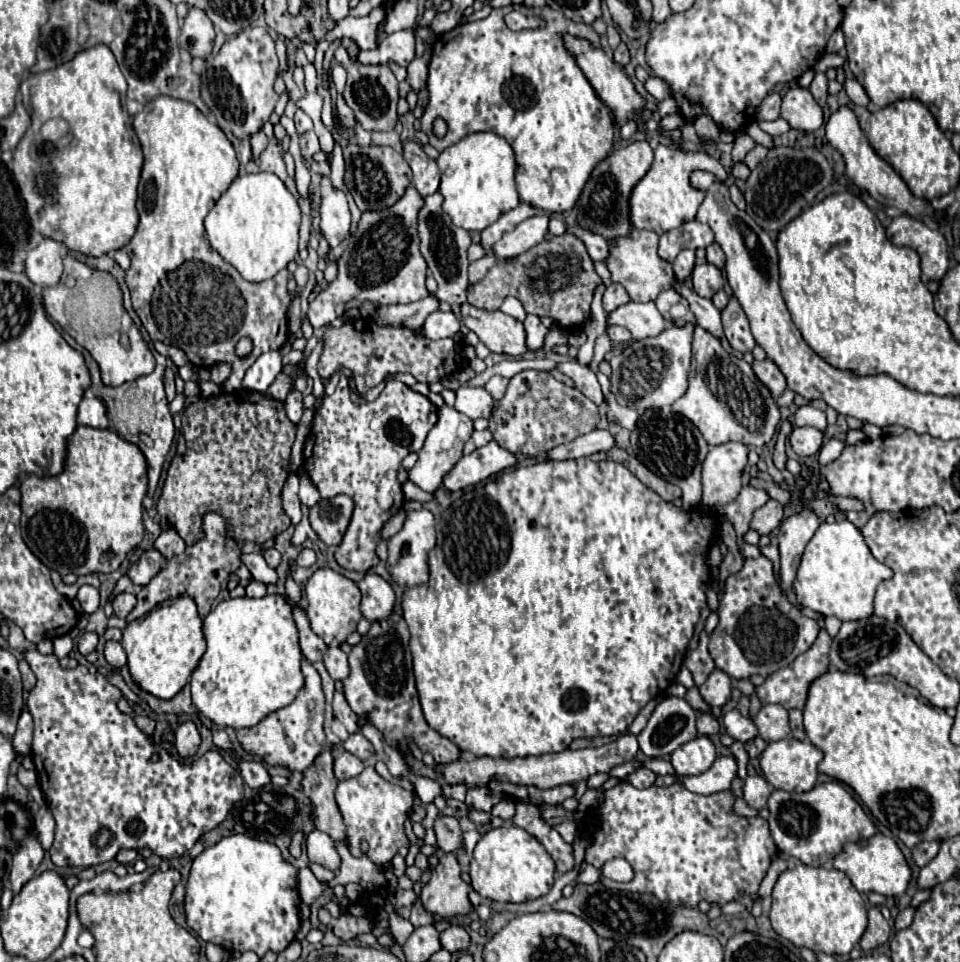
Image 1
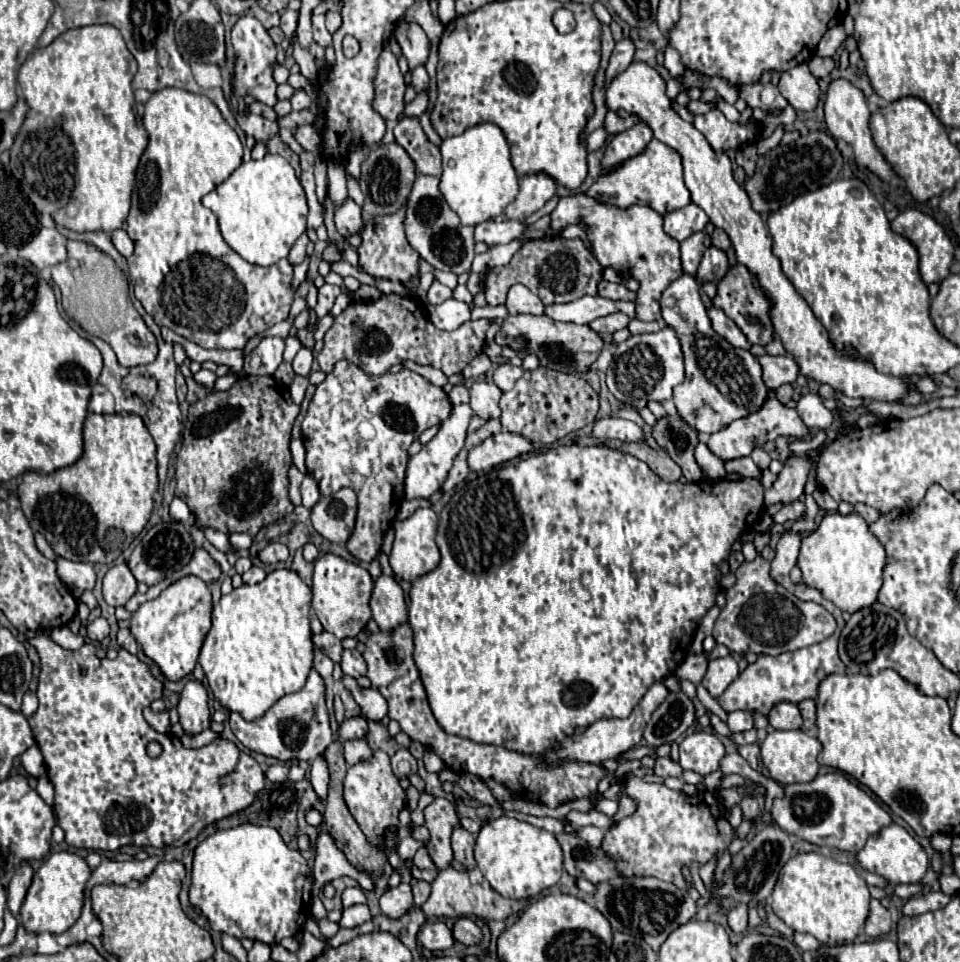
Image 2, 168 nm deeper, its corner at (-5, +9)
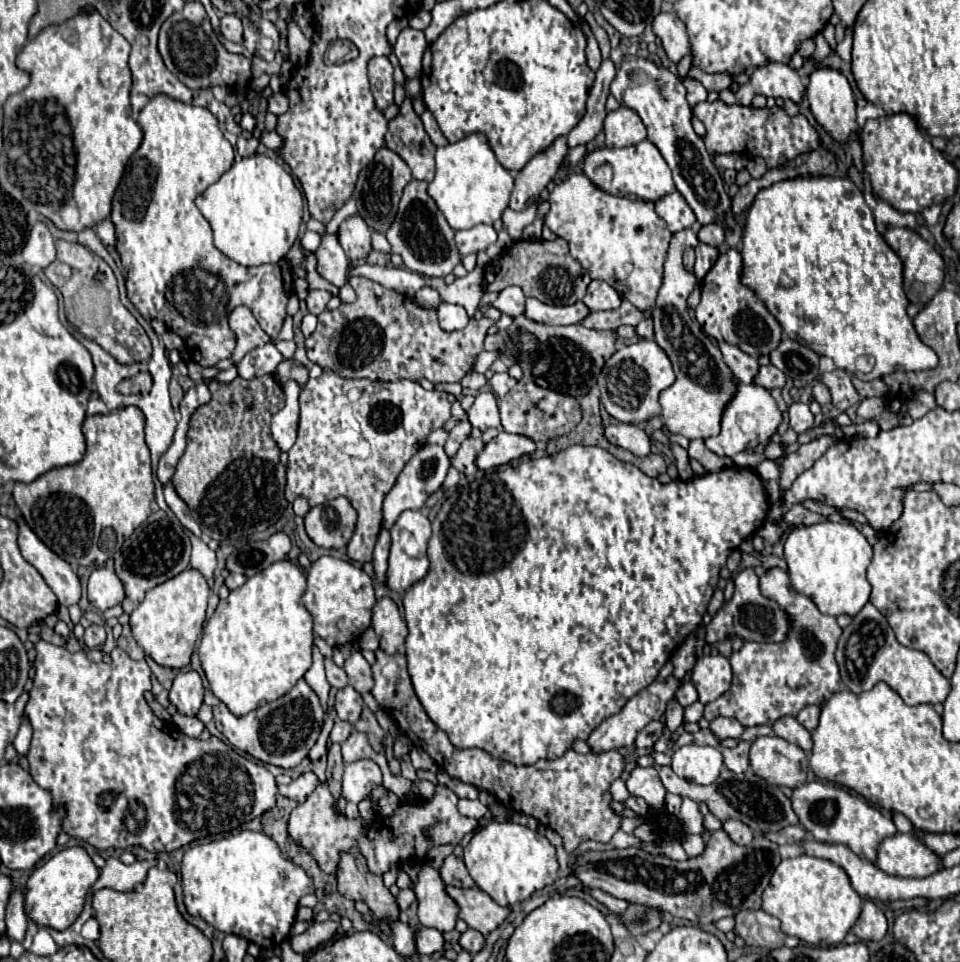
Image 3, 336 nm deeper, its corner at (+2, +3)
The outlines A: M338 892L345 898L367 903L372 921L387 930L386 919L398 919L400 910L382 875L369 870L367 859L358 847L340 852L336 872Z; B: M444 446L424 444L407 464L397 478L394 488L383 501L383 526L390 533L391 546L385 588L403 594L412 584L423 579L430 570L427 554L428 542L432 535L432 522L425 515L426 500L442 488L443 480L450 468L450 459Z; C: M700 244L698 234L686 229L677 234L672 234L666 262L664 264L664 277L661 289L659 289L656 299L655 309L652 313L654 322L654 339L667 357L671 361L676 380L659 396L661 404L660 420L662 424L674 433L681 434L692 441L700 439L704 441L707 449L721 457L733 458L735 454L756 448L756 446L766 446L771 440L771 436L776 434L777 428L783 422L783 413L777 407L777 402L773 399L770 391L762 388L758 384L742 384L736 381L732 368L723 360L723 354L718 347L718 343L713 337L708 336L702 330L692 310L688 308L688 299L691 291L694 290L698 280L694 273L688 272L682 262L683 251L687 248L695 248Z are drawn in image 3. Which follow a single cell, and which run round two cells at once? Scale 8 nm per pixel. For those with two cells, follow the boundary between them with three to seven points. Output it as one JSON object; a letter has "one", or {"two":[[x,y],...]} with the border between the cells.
{"A":"one","B":{"two":[[423,510],[406,509],[389,530]]},"C":{"two":[[736,381],[735,395],[722,412],[720,430],[716,435],[703,440]]}}

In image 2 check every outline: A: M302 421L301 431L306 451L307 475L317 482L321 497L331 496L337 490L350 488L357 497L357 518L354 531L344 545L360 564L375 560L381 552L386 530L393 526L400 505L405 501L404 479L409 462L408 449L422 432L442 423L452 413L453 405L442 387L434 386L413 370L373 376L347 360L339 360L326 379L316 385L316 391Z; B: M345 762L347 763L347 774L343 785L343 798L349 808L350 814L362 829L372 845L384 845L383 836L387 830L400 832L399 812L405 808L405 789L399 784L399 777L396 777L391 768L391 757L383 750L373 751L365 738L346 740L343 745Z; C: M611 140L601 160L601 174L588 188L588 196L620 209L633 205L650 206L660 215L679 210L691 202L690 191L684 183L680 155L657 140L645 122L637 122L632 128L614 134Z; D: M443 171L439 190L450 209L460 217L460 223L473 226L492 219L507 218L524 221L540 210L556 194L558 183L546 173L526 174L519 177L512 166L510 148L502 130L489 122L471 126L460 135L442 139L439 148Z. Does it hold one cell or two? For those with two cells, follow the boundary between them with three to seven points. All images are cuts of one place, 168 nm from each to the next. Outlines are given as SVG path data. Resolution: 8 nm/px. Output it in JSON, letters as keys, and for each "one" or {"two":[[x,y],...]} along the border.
{"A":"one","B":{"two":[[373,751],[366,759],[347,767]]},"C":{"two":[[653,136],[640,153],[624,159],[614,169],[601,173]]},"D":{"two":[[519,177],[518,192],[516,197],[505,208],[504,216]]}}

